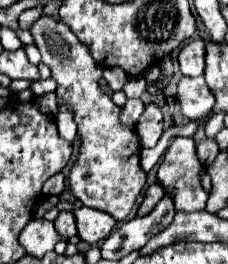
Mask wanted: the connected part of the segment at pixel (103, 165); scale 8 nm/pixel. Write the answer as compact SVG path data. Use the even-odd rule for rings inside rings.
M42 16L30 32L42 54L42 62L50 68L52 78L58 84L58 104L70 106L78 126L80 148L68 174L70 190L84 206L104 210L122 222L134 208L134 202L146 184L146 172L140 166L140 136L132 126L122 124L122 106L116 106L110 94L106 94L98 84L100 66L66 24L60 24L50 16Z

